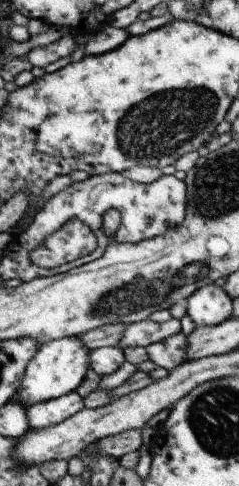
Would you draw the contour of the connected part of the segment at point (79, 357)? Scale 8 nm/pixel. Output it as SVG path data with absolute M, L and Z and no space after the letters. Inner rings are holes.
M78 336L51 341L40 346L39 354L32 359L27 374L24 375L23 386L19 389L17 399L29 407L32 404L42 403L42 401L76 391L82 385L86 371L91 367L92 349L86 347L84 341L78 339Z

